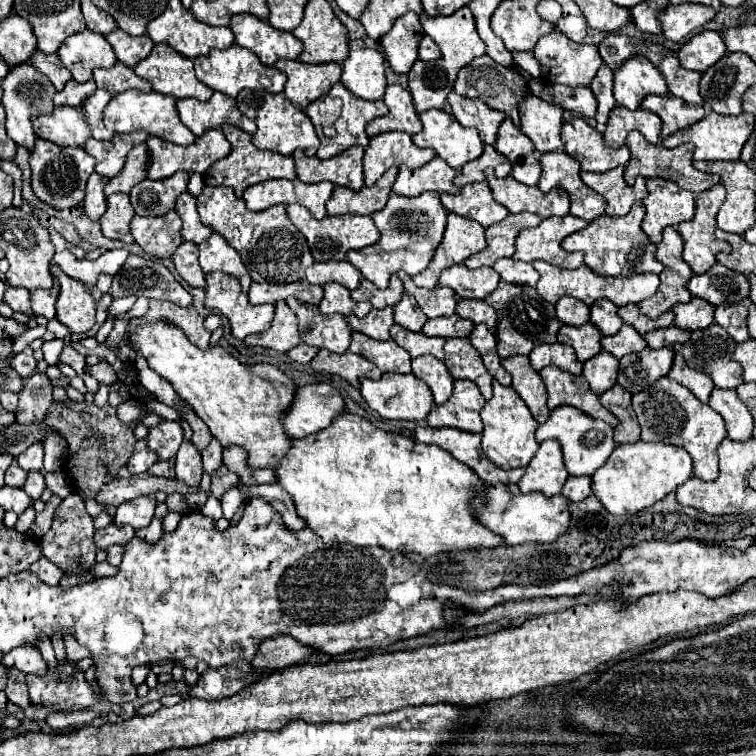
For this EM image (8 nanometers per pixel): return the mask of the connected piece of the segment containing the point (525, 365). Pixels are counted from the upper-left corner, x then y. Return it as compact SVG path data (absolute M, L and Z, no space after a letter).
M515 355L503 359L505 371L513 377L513 389L517 395L527 403L529 411L535 415L537 423L545 423L551 415L547 409L547 395L545 395L545 385L541 383L539 373L531 367L529 357Z

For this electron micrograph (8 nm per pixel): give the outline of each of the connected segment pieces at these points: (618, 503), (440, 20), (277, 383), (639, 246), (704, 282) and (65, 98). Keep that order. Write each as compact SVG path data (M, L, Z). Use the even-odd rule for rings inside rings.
M667 443L617 445L605 467L593 475L593 493L611 515L635 515L673 493L693 477L693 459L685 449Z
M461 7L461 11L455 11L449 17L437 17L437 19L421 17L421 25L425 33L431 39L435 39L435 43L439 43L439 49L443 55L441 59L429 61L429 63L417 61L409 71L409 91L413 95L413 105L417 113L423 113L427 109L443 109L447 95L453 91L453 83L457 79L459 69L485 53L485 43L481 43L481 37L475 31L475 23L469 7Z
M165 321L139 327L135 333L127 335L127 339L141 351L147 365L167 379L175 393L207 423L221 447L237 445L245 449L251 469L279 467L293 445L293 437L283 429L283 417L295 399L295 381L271 365L241 365L219 345L201 351L189 343L179 327Z
M641 203L633 205L625 217L601 215L589 227L565 237L563 249L565 251L583 251L585 265L605 277L609 277L609 275L631 277L631 275L639 275L639 273L647 273L647 271L659 275L665 267L661 267L661 261L655 257L657 247L649 241L649 237L641 229L643 215L645 215L645 207ZM607 255L611 255L611 259L607 259Z
M713 265L705 275L693 275L687 283L691 295L709 301L711 305L731 305L749 297L747 277L733 273L723 265Z
M71 79L71 81L67 81L65 89L55 95L53 101L55 101L57 107L61 107L61 105L81 107L81 103L83 103L89 95L93 95L95 89L97 89L97 85L93 83L93 79L87 81L87 83L77 83L75 79Z

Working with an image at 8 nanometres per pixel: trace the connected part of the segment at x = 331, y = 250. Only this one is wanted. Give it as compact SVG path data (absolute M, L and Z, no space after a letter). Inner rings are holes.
M289 205L287 207L287 215L291 219L291 223L305 235L309 247L311 247L311 255L317 263L325 263L325 261L345 261L347 251L351 249L361 249L365 245L373 245L379 239L379 231L373 223L371 217L359 217L359 215L341 215L341 217L325 217L321 221L313 219L311 213L303 207L303 205Z

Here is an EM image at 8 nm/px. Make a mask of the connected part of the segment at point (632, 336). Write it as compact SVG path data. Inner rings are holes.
M623 325L617 335L601 337L601 347L603 347L603 351L607 351L607 353L615 355L617 359L621 359L623 355L639 353L639 351L647 349L647 343L641 335L637 335L637 331L633 327Z

